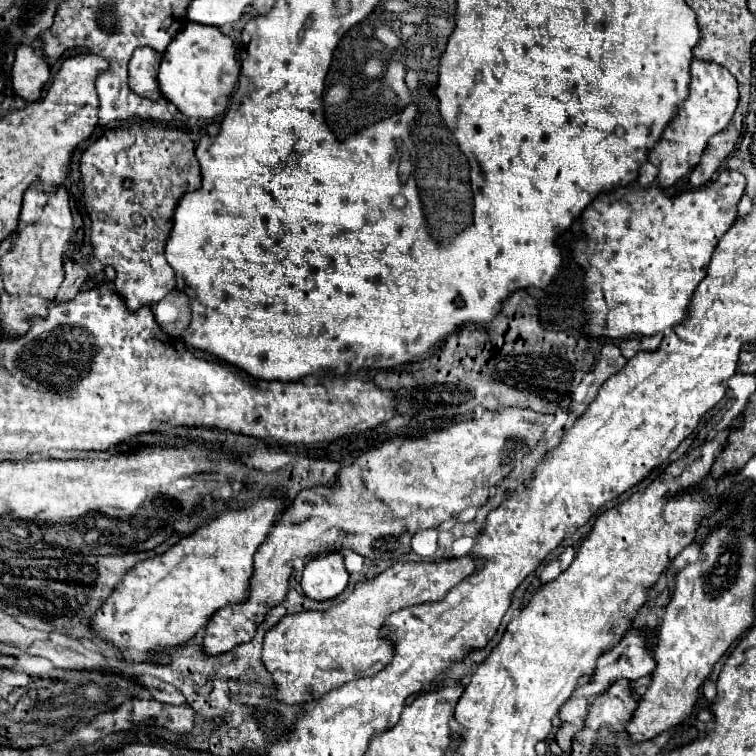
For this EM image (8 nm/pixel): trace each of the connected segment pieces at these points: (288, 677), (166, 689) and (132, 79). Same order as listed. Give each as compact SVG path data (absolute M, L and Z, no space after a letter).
M471 556L441 560L441 562L399 562L387 568L385 572L381 572L379 576L375 576L373 580L367 580L365 584L357 584L353 594L347 600L333 604L323 612L299 612L299 614L285 616L275 628L269 628L265 632L265 640L263 640L263 666L273 676L273 684L277 688L275 696L271 698L285 704L305 704L305 702L317 700L317 696L323 696L325 692L349 680L375 676L393 658L391 644L387 644L379 636L381 624L387 620L387 616L409 606L441 600L455 584L459 584L463 578L473 574L475 568L477 568L477 562Z
M161 684L159 688L149 688L149 692L153 694L155 700L163 702L163 704L173 704L173 706L179 706L179 704L185 704L185 696L171 684Z
M139 48L131 62L129 62L129 86L135 94L159 100L159 84L157 84L157 70L159 70L161 54L157 54L151 48Z

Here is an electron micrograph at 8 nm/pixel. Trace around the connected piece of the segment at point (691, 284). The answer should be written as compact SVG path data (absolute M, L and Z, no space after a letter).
M645 162L639 168L639 178L635 182L599 194L597 200L593 200L593 204L589 204L589 208L585 208L585 212L579 216L585 238L571 242L571 254L573 260L585 270L585 300L581 308L585 310L587 324L581 332L587 338L653 336L657 332L667 332L685 320L689 300L707 272L719 238L735 222L737 204L745 192L743 174L735 170L721 170L711 186L673 198L659 188L657 174L657 168Z

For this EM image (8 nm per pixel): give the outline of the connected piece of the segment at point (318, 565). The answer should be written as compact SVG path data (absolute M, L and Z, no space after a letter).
M327 552L307 560L301 578L301 588L307 598L325 602L343 594L347 582L349 582L349 574L345 570L343 556L339 556L337 552Z

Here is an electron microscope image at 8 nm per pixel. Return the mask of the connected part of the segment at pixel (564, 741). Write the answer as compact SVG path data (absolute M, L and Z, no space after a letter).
M569 698L561 706L561 710L559 710L561 728L555 736L555 740L565 754L571 752L571 740L583 728L585 716L587 716L587 698Z

